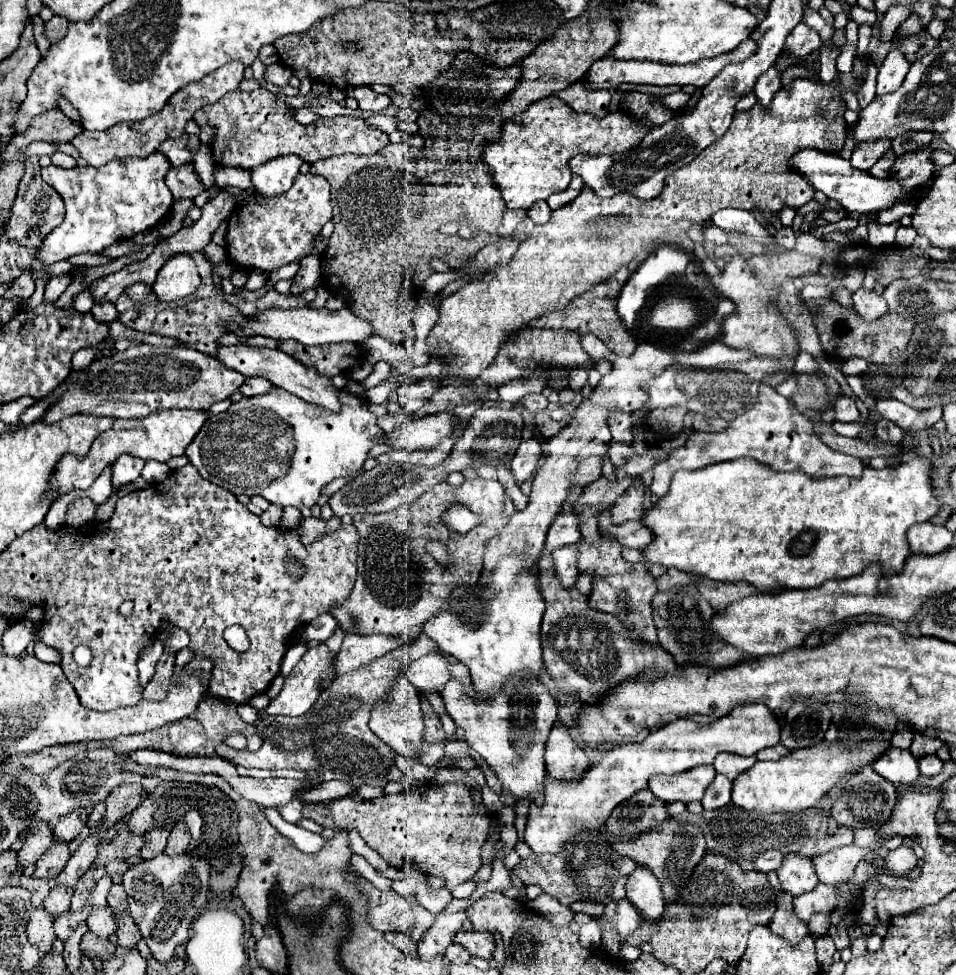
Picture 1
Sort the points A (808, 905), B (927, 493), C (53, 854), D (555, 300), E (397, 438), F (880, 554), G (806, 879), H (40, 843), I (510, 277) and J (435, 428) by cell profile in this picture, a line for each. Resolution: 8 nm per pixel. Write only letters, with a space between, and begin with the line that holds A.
A
B F
C
D I
E J
G
H

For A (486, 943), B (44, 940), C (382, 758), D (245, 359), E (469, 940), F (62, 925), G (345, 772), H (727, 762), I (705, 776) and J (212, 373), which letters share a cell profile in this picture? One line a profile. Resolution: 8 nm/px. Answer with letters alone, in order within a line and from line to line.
A E
B
C G
D
F
H
I
J

